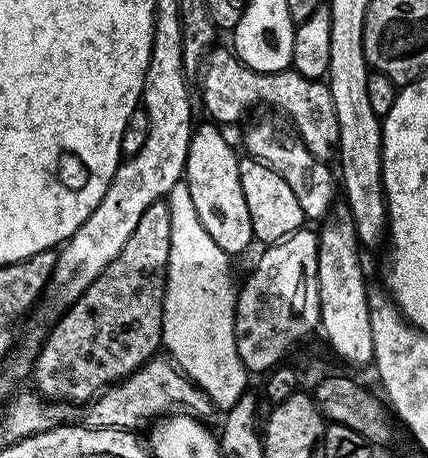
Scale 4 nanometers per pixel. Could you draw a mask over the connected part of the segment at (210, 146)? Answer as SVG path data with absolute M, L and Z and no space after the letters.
M198 125L191 136L191 144L187 152L187 164L183 175L189 184L191 201L195 204L195 212L199 212L199 220L203 220L203 228L230 256L241 254L255 239L251 228L251 212L247 212L247 199L243 197L243 184L239 184L239 154L233 151L231 143L225 139L220 125Z

